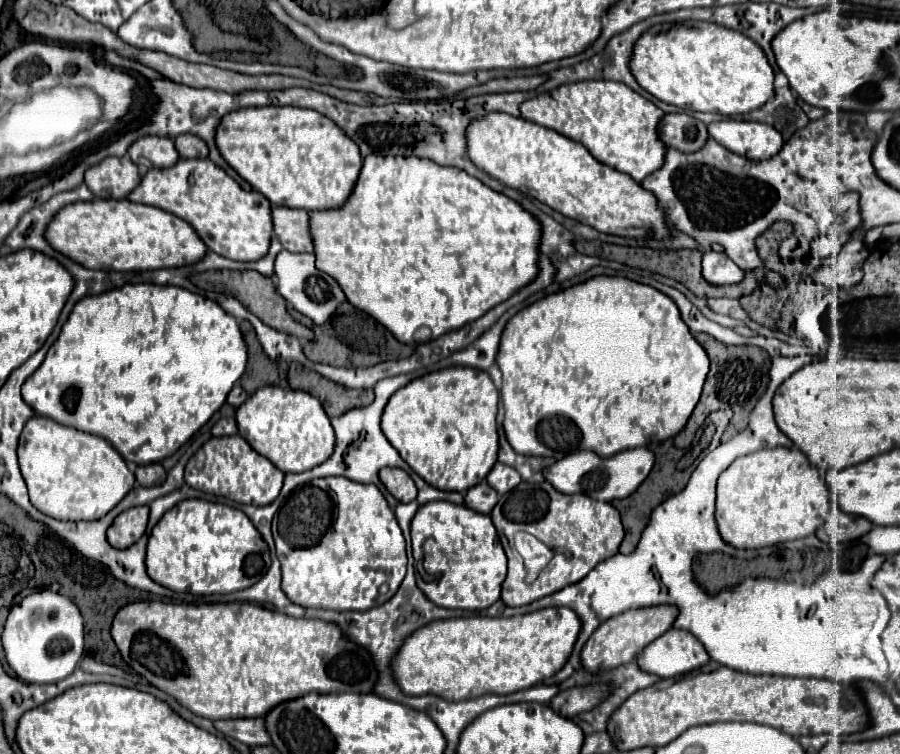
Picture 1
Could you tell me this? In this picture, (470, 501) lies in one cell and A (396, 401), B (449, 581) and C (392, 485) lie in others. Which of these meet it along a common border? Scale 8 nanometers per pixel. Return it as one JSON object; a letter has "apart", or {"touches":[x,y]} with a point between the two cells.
{"A":{"touches":[473,486]},"B":{"touches":[475,510]},"C":"apart"}

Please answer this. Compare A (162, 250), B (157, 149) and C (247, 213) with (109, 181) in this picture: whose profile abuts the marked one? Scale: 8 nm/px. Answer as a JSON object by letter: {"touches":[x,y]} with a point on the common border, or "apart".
{"A":{"touches":[110,198]},"B":{"touches":[134,162]},"C":{"touches":[136,186]}}

